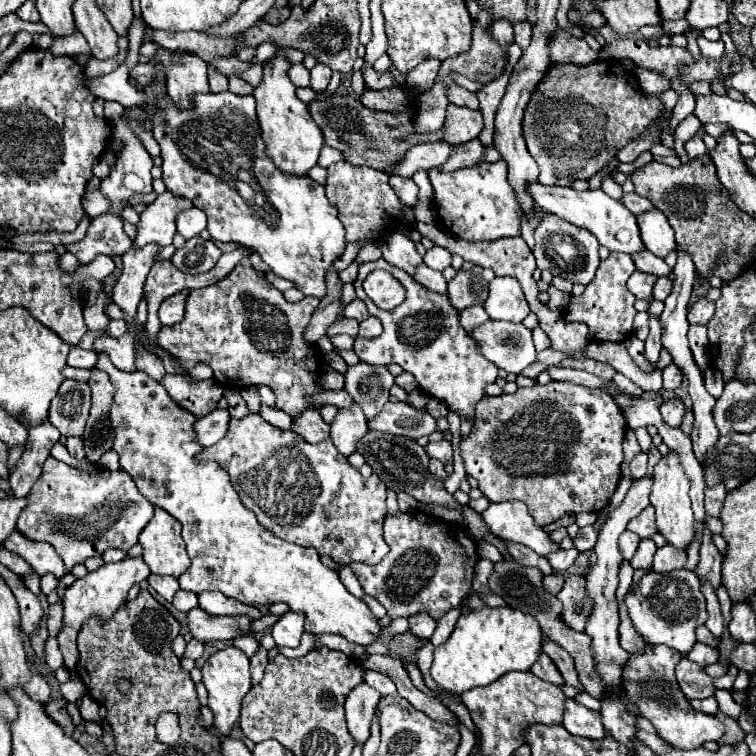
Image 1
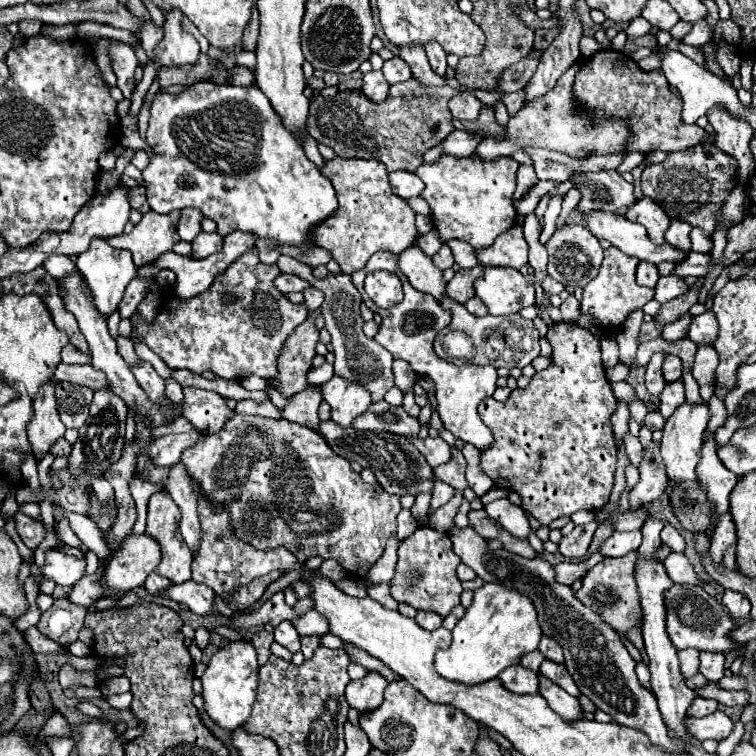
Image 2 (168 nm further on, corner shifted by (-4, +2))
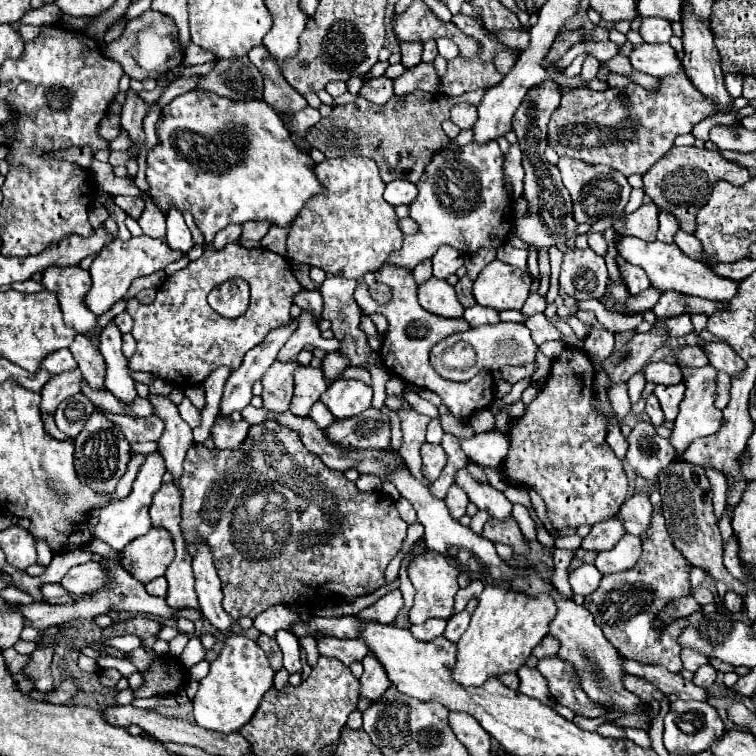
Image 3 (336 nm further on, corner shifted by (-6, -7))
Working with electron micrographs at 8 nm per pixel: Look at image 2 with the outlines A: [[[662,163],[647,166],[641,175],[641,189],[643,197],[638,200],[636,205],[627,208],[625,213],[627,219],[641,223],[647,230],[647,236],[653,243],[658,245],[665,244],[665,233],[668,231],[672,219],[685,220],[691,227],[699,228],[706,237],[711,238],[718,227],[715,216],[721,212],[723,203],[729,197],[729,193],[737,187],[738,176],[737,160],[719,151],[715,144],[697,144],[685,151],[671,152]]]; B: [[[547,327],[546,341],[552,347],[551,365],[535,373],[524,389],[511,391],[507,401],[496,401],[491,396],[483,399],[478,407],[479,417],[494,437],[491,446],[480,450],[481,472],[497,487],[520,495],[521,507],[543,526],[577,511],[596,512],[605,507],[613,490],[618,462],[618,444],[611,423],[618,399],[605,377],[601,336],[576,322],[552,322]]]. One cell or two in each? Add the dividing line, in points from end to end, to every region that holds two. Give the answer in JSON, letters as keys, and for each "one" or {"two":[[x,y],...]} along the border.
{"A":{"two":[[643,196],[648,196],[671,220]]},"B":"one"}

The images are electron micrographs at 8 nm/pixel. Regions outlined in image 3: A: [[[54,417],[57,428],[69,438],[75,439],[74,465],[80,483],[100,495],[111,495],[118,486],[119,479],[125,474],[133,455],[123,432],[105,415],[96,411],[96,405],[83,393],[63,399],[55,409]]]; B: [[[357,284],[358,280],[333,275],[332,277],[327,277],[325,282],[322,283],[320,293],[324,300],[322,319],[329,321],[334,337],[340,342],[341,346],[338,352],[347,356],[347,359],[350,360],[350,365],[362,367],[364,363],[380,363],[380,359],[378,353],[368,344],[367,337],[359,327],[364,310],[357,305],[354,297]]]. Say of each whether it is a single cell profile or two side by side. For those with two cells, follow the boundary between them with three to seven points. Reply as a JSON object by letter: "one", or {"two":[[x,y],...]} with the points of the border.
{"A":{"two":[[95,411],[88,417],[75,438]]},"B":"one"}

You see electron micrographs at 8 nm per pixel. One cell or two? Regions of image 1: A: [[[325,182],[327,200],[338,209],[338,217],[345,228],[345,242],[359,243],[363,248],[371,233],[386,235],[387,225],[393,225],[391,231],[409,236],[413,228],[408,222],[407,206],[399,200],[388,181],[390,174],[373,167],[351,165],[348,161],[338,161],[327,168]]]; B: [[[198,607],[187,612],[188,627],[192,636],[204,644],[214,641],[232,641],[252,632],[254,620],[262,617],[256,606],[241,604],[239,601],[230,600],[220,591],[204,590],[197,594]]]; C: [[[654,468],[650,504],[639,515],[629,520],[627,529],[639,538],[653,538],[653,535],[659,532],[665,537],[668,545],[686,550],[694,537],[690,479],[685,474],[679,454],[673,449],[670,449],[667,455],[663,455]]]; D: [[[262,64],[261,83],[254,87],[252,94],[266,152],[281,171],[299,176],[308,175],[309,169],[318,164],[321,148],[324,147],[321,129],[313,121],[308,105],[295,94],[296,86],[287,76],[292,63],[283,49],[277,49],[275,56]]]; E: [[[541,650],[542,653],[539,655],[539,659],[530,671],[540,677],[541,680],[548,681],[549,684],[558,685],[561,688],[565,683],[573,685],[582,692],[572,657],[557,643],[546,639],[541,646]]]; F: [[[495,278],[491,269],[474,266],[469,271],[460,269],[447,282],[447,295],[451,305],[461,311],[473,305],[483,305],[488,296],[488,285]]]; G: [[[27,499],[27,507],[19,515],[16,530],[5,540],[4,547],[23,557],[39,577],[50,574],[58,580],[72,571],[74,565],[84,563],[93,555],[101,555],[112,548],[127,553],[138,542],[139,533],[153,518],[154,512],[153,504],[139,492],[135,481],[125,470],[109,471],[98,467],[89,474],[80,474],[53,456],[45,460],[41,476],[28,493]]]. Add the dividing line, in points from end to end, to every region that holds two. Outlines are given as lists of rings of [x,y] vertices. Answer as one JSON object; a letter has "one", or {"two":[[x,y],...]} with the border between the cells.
{"A":"one","B":{"two":[[197,607],[214,615],[231,614],[234,616],[247,613],[253,620]]},"C":{"two":[[649,504],[653,507],[655,513],[657,531]]},"D":"one","E":{"two":[[542,652],[556,667],[565,682]]},"F":"one","G":{"two":[[15,530],[31,540],[48,542],[64,562],[65,568],[68,571]]}}

